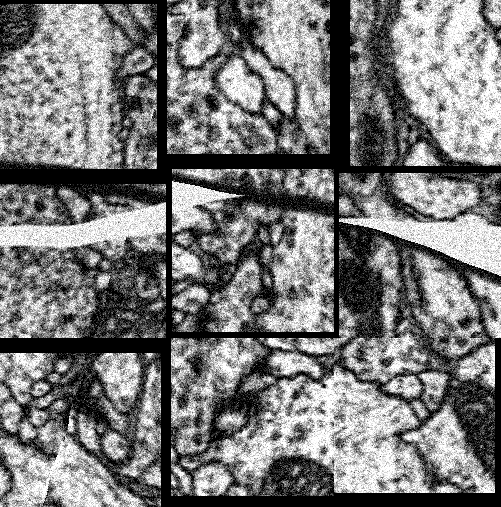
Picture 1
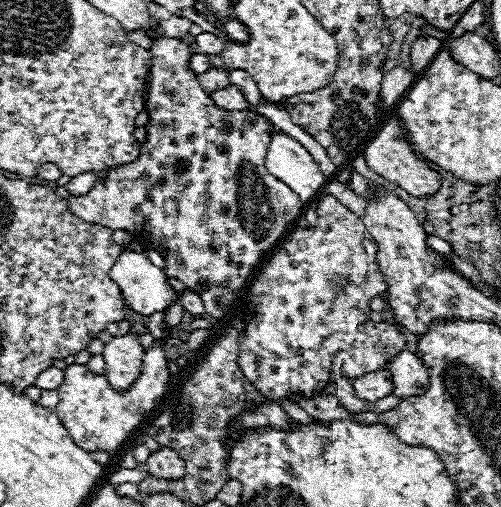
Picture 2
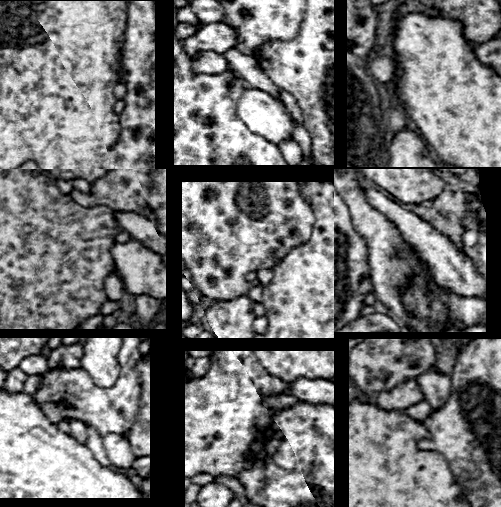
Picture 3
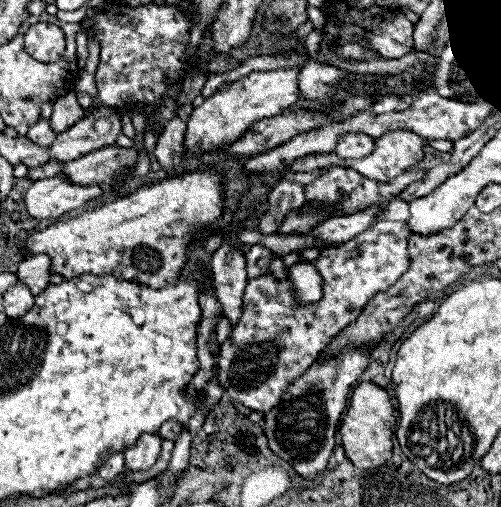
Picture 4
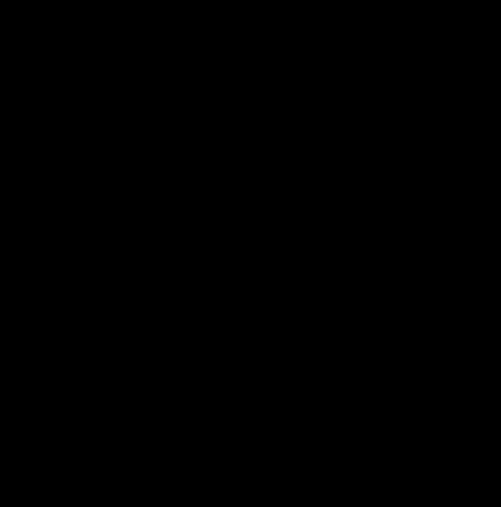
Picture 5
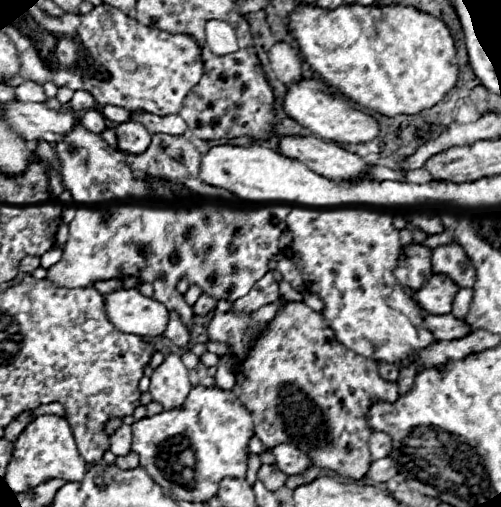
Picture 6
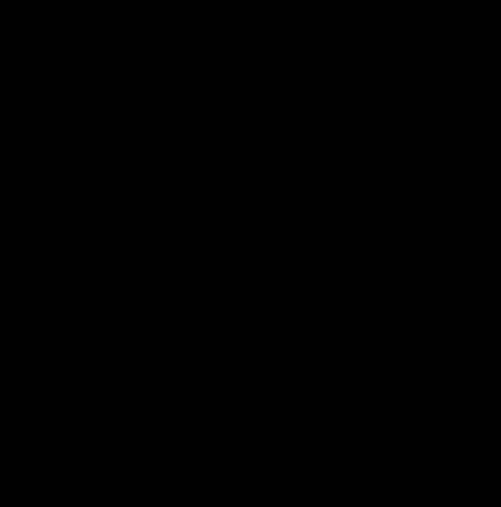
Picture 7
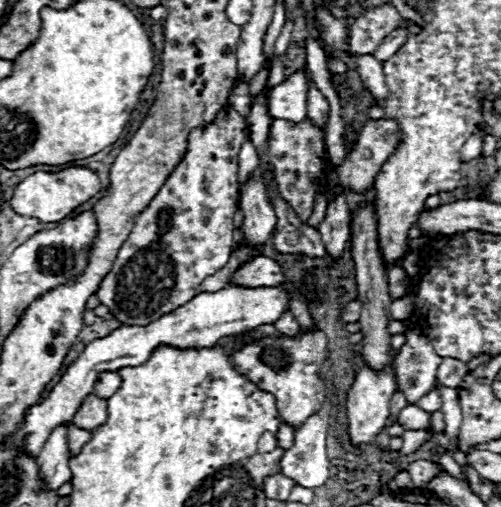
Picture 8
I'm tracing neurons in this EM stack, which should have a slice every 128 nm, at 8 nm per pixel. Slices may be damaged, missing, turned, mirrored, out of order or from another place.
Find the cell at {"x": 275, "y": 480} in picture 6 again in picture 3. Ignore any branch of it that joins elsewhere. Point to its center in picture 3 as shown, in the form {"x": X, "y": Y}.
{"x": 119, "y": 453}

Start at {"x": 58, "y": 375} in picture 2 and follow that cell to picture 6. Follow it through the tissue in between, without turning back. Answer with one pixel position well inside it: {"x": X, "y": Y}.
{"x": 121, "y": 443}

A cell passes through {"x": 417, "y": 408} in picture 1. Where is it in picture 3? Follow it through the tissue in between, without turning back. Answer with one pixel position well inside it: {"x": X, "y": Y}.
{"x": 420, "y": 412}

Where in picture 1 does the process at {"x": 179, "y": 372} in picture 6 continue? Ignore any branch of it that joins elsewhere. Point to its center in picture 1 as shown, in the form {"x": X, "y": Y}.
{"x": 119, "y": 366}

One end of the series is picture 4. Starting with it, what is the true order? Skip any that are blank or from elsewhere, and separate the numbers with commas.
4, 8, 1, 3, 2, 6

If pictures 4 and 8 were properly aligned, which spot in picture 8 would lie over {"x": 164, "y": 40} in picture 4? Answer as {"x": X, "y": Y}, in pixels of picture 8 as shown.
{"x": 479, "y": 273}

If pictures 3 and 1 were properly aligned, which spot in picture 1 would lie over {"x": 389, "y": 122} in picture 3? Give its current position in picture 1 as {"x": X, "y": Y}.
{"x": 400, "y": 115}

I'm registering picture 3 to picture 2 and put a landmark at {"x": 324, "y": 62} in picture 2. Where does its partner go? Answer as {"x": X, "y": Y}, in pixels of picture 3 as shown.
{"x": 308, "y": 23}

